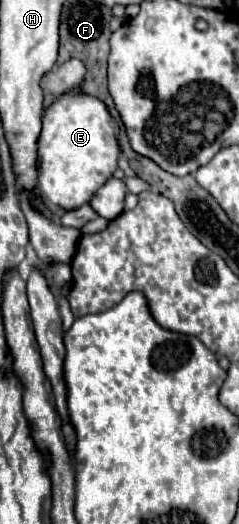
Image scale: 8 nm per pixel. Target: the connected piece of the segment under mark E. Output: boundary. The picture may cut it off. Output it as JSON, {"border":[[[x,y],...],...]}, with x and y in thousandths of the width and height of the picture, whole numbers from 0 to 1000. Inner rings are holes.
{"border":[[[268,177],[184,212],[176,223],[176,254],[159,265],[159,361],[192,384],[285,403],[318,399],[368,387],[385,372],[469,338],[494,319],[494,296],[494,235],[435,193],[368,177]]]}

